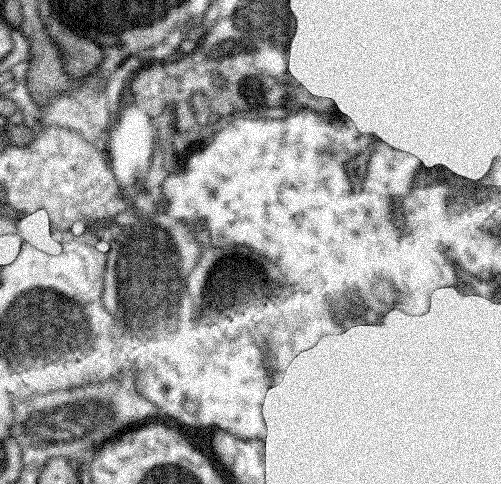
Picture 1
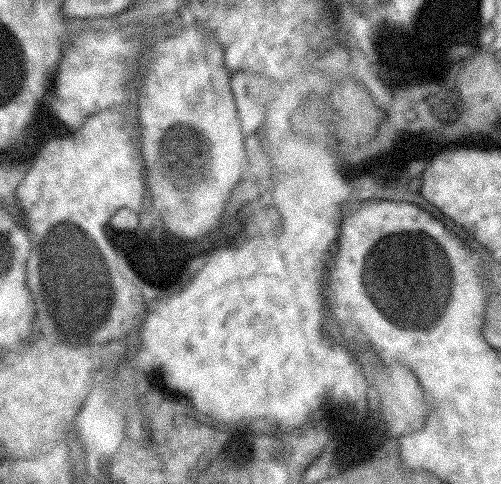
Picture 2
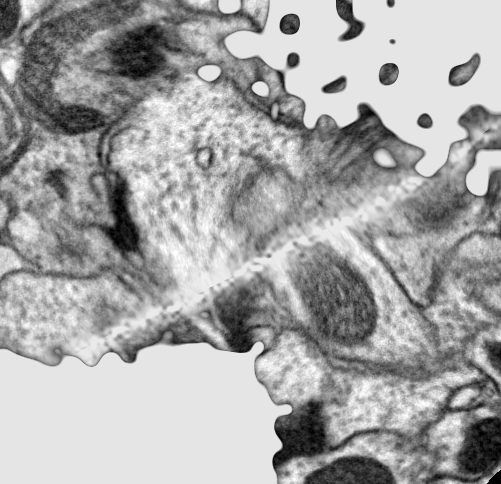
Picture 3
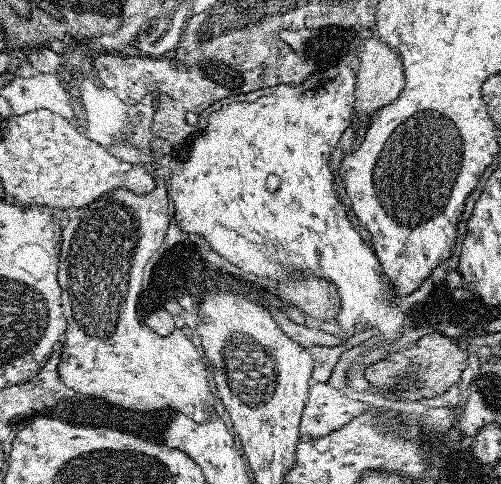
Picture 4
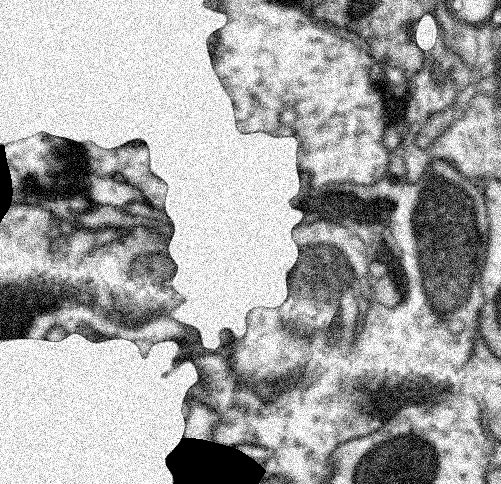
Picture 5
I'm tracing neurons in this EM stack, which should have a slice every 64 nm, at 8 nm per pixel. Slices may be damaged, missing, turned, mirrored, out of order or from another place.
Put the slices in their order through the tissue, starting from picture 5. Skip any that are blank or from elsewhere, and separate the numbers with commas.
5, 3, 4, 2, 1

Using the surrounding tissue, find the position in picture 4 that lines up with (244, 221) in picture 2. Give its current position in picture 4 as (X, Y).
(295, 310)

